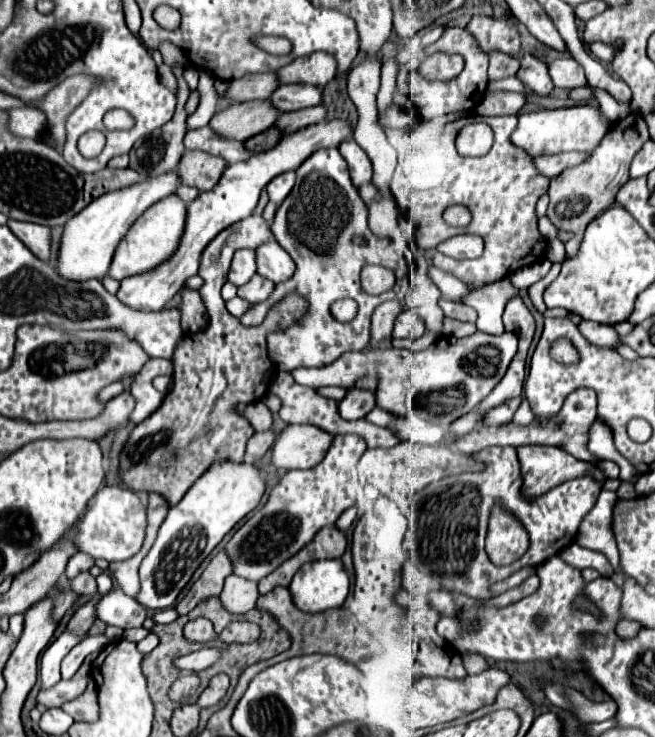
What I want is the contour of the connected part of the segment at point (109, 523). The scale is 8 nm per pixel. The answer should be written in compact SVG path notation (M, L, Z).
M105 485L97 491L85 515L81 517L75 543L79 551L85 551L95 559L121 561L121 559L133 557L141 549L145 539L145 527L147 527L147 511L139 501L137 493L133 489Z

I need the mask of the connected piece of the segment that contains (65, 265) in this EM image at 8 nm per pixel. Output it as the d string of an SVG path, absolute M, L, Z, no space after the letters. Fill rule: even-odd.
M163 173L161 177L147 177L147 181L131 185L127 189L119 189L113 193L105 193L99 199L91 201L81 213L71 217L61 235L61 245L57 253L57 267L55 271L69 281L89 281L89 279L103 279L109 271L113 253L121 237L129 231L129 225L153 203L159 199L175 193L179 187L177 173Z

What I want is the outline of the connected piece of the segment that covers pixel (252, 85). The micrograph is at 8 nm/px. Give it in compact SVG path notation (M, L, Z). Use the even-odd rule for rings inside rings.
M261 73L261 75L245 75L233 79L227 87L225 99L231 103L243 103L253 99L269 99L273 89L277 89L277 75L275 73Z

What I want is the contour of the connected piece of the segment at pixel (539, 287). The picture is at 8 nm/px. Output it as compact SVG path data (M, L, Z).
M553 263L551 267L551 271L541 279L541 281L537 281L535 285L531 285L527 291L529 291L529 297L531 297L531 301L533 301L533 305L543 305L543 291L547 289L547 285L559 275L561 270L561 263Z

